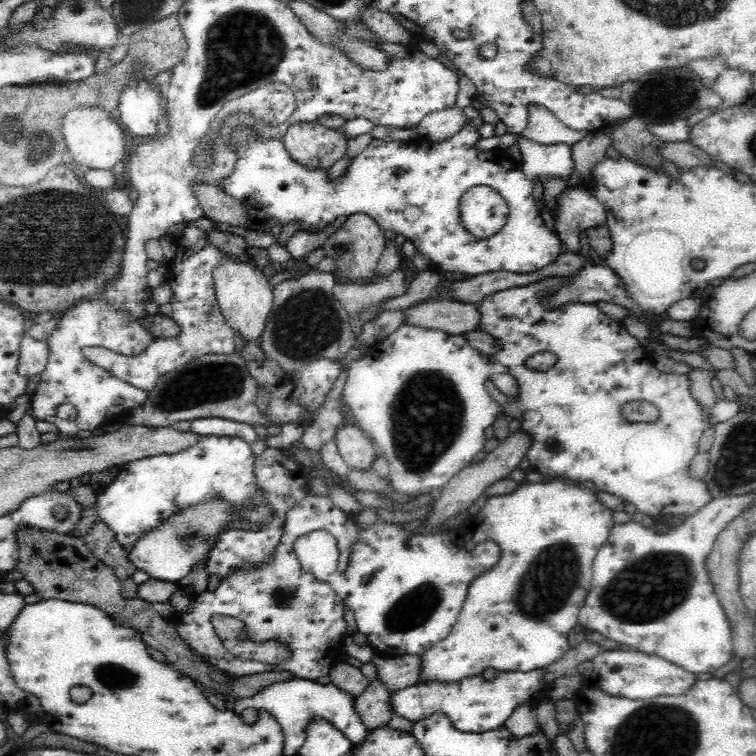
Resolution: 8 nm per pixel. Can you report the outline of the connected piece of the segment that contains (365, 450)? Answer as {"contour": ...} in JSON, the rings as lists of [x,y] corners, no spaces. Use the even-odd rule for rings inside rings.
{"contour":[[[343,426],[335,436],[340,458],[346,461],[350,469],[368,470],[376,458],[376,451],[368,435],[356,427]]]}

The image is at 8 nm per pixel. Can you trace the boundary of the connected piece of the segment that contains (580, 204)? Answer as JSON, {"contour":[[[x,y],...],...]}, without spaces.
{"contour":[[[586,186],[564,190],[556,202],[553,219],[555,232],[568,251],[577,246],[580,232],[608,222],[606,209]]]}

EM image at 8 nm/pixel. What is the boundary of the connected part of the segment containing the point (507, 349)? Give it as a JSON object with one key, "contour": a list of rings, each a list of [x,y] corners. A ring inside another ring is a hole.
{"contour":[[[568,276],[551,277],[532,285],[513,287],[492,294],[476,304],[476,307],[480,309],[480,328],[478,329],[490,333],[490,335],[494,337],[496,345],[498,345],[498,350],[492,352],[492,354],[488,354],[488,359],[490,359],[490,362],[500,362],[500,365],[504,365],[504,367],[508,369],[508,373],[512,373],[514,378],[516,378],[516,383],[518,383],[518,396],[515,398],[507,398],[500,390],[498,392],[492,392],[491,396],[496,399],[496,402],[504,406],[504,410],[507,410],[506,416],[508,416],[509,420],[513,418],[521,420],[522,427],[520,432],[530,433],[530,437],[532,437],[532,444],[530,444],[530,448],[528,448],[524,459],[525,465],[535,472],[540,472],[540,474],[550,474],[557,478],[563,478],[571,483],[591,480],[594,482],[595,491],[609,492],[617,497],[621,496],[624,498],[624,502],[634,504],[636,510],[646,512],[650,517],[659,520],[661,524],[663,524],[664,520],[677,517],[678,515],[684,515],[684,518],[691,517],[691,514],[694,514],[700,509],[700,506],[704,506],[713,499],[713,496],[706,488],[705,481],[694,480],[689,475],[690,463],[699,453],[700,436],[702,436],[713,423],[720,423],[732,418],[739,411],[738,404],[736,401],[717,398],[711,408],[711,413],[708,413],[708,411],[692,397],[692,393],[690,393],[690,377],[688,377],[688,375],[680,374],[680,376],[676,376],[676,374],[666,373],[656,369],[656,367],[654,367],[654,358],[650,358],[650,356],[646,354],[646,348],[640,345],[638,340],[626,331],[624,320],[616,320],[616,318],[608,317],[608,314],[604,313],[604,310],[600,310],[600,307],[594,305],[594,303],[568,302],[568,304],[560,306],[560,326],[550,326],[550,313],[554,313],[554,310],[544,310],[543,306],[541,306],[541,298],[549,294],[556,294],[559,285],[566,286],[569,282],[572,282],[572,278]],[[538,352],[550,352],[550,354],[554,354],[557,358],[557,362],[552,368],[546,371],[536,371],[535,369],[526,367],[526,360],[528,360],[530,356],[538,354]],[[635,400],[648,401],[653,404],[657,412],[659,412],[659,417],[656,418],[656,422],[636,425],[623,417],[621,406]]]}

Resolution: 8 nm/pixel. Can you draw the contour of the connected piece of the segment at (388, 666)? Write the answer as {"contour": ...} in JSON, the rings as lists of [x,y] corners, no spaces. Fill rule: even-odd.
{"contour":[[[374,654],[371,662],[377,670],[376,679],[389,689],[389,692],[397,692],[408,686],[414,686],[420,683],[422,673],[421,656],[400,656],[400,658],[378,658]]]}

